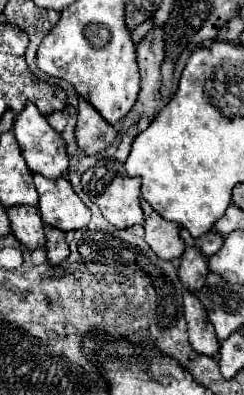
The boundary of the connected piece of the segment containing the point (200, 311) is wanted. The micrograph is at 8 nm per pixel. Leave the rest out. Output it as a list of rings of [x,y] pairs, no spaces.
[[[185,292],[183,300],[185,300],[185,320],[189,328],[189,342],[193,350],[207,356],[217,356],[219,342],[207,318],[207,310],[203,308],[203,304],[197,300],[193,292]]]

